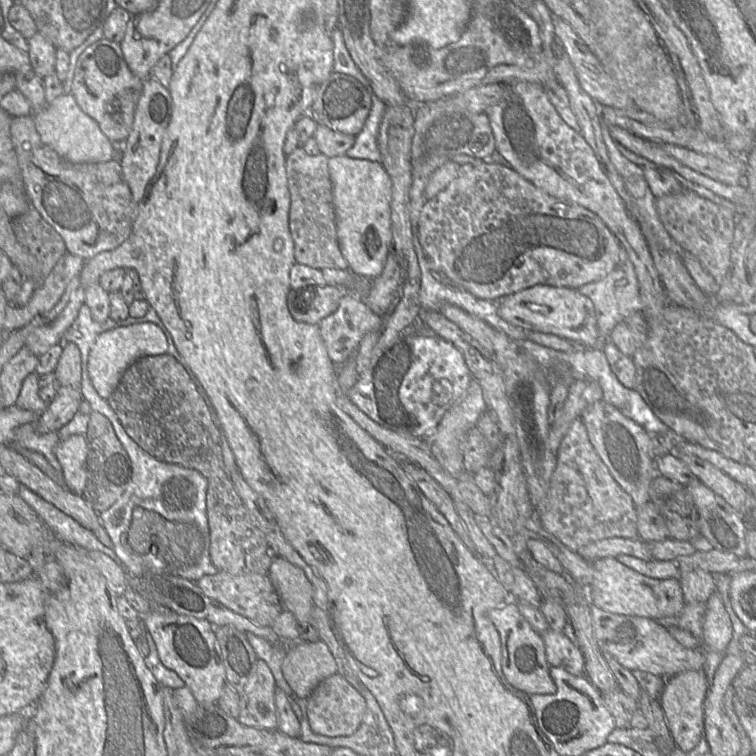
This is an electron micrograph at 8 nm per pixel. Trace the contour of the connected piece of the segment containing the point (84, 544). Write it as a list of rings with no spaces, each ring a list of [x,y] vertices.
[[[20,484],[18,495],[37,513],[59,540],[88,551],[103,552],[121,565],[113,549],[106,547],[92,531],[80,525],[75,519],[60,511],[25,485]]]

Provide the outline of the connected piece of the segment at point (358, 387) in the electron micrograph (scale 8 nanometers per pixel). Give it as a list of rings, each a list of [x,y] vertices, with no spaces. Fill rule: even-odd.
[[[400,335],[394,342],[386,347],[379,355],[374,355],[368,368],[358,377],[356,384],[348,391],[348,399],[355,404],[362,412],[379,425],[398,432],[409,437],[425,439],[438,426],[443,416],[454,407],[466,394],[473,376],[466,365],[465,359],[461,351],[449,341],[436,336],[423,335]]]

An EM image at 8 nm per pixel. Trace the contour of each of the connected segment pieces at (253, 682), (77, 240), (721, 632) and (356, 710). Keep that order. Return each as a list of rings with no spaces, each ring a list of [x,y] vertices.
[[[256,660],[255,671],[241,695],[237,720],[256,729],[276,730],[277,712],[274,702],[276,684],[265,661]]]
[[[32,115],[12,118],[10,137],[25,195],[65,242],[67,252],[85,260],[120,246],[131,234],[137,204],[123,178],[120,163],[71,163],[42,143]]]
[[[714,591],[706,602],[702,635],[702,651],[705,656],[704,672],[708,689],[725,656],[731,637],[732,624],[729,615],[723,606],[719,593]]]
[[[340,674],[320,682],[307,698],[307,718],[311,730],[323,736],[350,736],[359,728],[366,710],[363,696]]]

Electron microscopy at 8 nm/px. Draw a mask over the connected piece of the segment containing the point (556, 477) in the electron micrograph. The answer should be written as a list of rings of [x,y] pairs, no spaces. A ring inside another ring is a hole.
[[[582,416],[579,418],[576,418],[572,422],[572,424],[570,425],[567,433],[565,434],[558,448],[557,465],[552,474],[547,495],[544,498],[544,500],[542,500],[538,504],[538,506],[535,508],[535,512],[537,514],[537,517],[540,523],[544,527],[544,529],[550,532],[551,534],[553,534],[554,536],[556,536],[565,546],[567,546],[570,550],[574,552],[577,552],[579,548],[581,548],[582,546],[588,543],[602,540],[605,538],[612,538],[612,537],[622,537],[622,538],[628,538],[628,539],[638,538],[636,506],[634,505],[631,496],[627,492],[625,492],[621,488],[621,486],[615,481],[608,467],[605,465],[605,463],[602,461],[602,459],[599,457],[599,455],[595,451],[593,445],[590,442]]]

